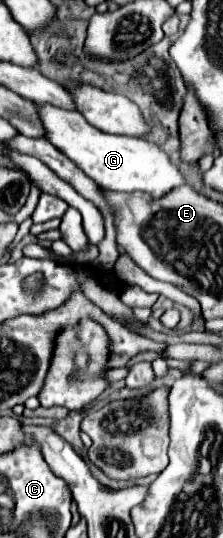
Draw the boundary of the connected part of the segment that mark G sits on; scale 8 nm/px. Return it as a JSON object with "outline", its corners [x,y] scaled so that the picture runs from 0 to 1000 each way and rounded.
{"outline":[[[161,193],[197,257],[260,275],[287,290],[305,290],[386,327],[404,327],[439,346],[520,353],[520,357],[664,357],[691,368],[735,364],[771,349],[825,342],[816,323],[798,312],[700,275],[700,268],[601,257],[601,253],[547,253],[547,249],[484,249],[377,223],[359,208],[251,201],[233,193]]]}

